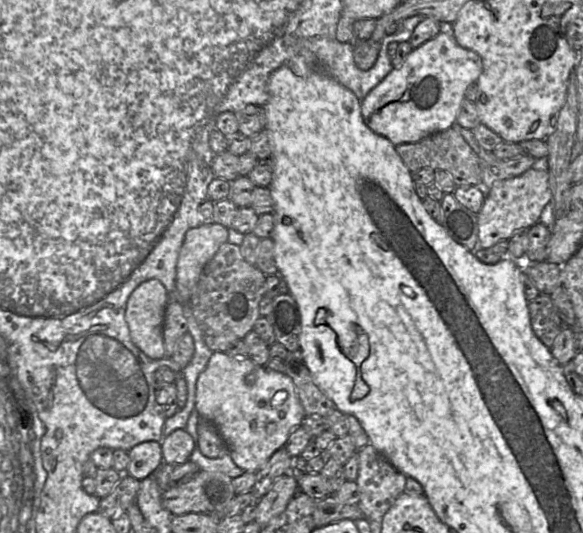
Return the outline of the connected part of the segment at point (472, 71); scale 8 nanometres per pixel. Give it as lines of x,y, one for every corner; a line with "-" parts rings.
441,22
440,32
413,49
404,63
393,68
387,77
361,100
365,124
395,146
418,142
441,132
457,122
467,87
477,81
483,70
481,57
460,46
453,35
453,24

